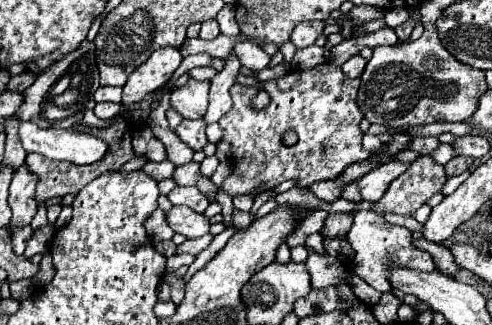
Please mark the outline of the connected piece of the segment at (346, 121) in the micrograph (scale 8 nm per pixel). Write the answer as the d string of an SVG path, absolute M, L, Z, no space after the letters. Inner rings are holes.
M324 63L314 69L290 71L288 75L284 75L276 81L262 83L262 89L270 95L270 103L264 109L254 109L252 99L258 95L260 89L244 87L238 83L232 85L230 95L232 95L234 105L218 121L218 125L224 131L224 141L228 141L232 145L232 163L234 163L234 171L222 183L222 189L226 193L230 193L232 197L250 195L250 193L254 193L256 185L262 185L262 191L264 191L264 189L276 187L278 183L282 183L286 179L296 179L298 187L306 187L320 179L334 179L348 165L368 159L372 153L362 149L362 131L358 127L364 117L356 105L358 87L360 87L360 79L350 79L342 73L340 67ZM286 131L294 131L298 135L296 145L290 145L290 147L284 145L282 137Z

